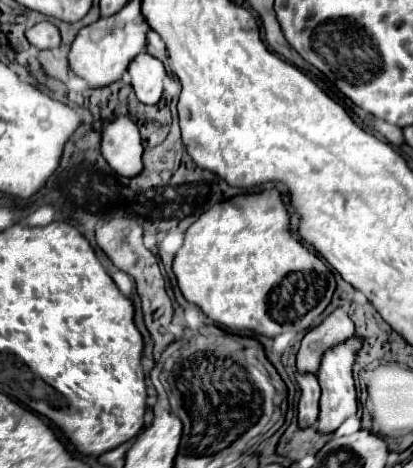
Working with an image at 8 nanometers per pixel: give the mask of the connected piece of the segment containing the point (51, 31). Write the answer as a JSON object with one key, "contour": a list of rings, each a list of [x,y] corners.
{"contour":[[[41,21],[33,25],[31,29],[25,31],[25,35],[27,35],[27,41],[37,49],[53,49],[61,45],[61,33],[49,21]]]}

